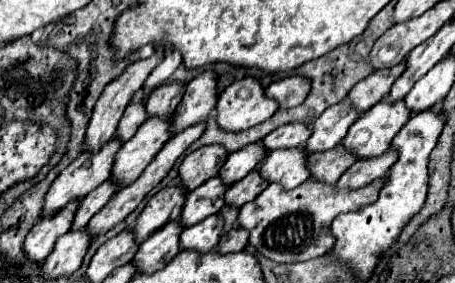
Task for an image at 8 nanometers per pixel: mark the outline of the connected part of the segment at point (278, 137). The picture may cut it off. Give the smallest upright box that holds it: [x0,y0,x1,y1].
[261,124,309,152]

